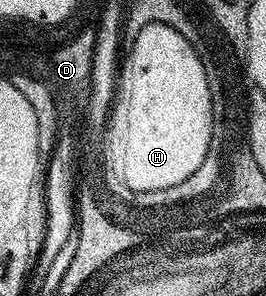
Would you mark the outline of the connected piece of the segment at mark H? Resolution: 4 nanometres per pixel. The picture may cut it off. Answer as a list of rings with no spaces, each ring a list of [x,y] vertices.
[[[162,23],[142,27],[138,39],[134,39],[134,47],[127,50],[126,56],[128,66],[125,64],[122,69],[123,80],[128,80],[128,102],[124,105],[124,149],[122,145],[125,185],[136,194],[174,187],[174,183],[190,179],[209,153],[212,113],[206,71],[194,47],[174,31],[174,27]]]

